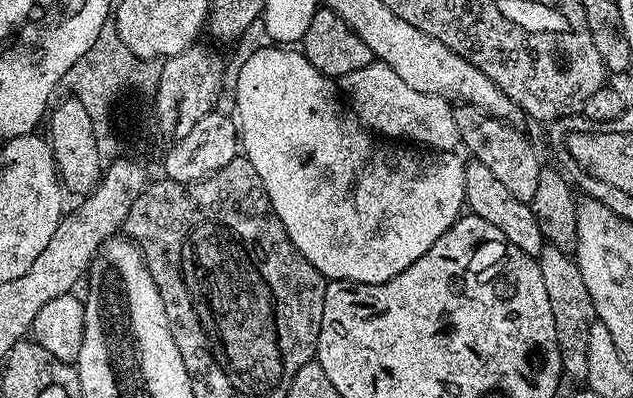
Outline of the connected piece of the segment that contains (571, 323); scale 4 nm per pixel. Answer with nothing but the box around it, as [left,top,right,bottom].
[535,243,595,382]

